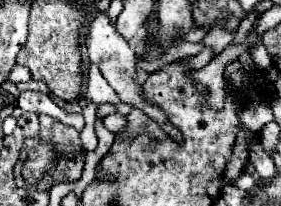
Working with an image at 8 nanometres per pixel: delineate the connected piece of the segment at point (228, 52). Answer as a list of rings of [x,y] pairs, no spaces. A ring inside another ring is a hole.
[[[250,33],[246,37],[246,41],[224,47],[224,51],[220,55],[216,55],[206,67],[202,67],[202,69],[192,73],[192,77],[196,77],[202,85],[208,87],[210,95],[206,101],[213,109],[222,109],[224,107],[224,87],[226,87],[224,69],[232,61],[238,61],[238,57],[242,53],[246,53],[248,49],[250,49]]]

